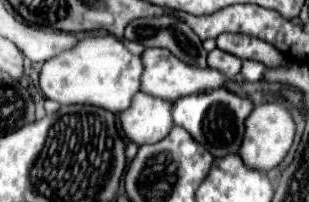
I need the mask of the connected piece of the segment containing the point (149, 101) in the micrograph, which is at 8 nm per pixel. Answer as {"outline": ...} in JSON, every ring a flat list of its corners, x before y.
{"outline":[[138,92,132,106,120,114,120,122,128,140,140,146,154,144,166,138,174,128,172,102]]}

